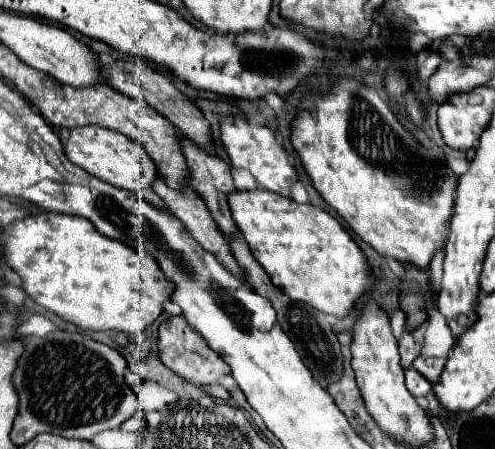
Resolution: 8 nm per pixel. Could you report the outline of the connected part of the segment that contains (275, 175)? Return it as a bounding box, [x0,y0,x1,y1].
[220,115,298,197]

